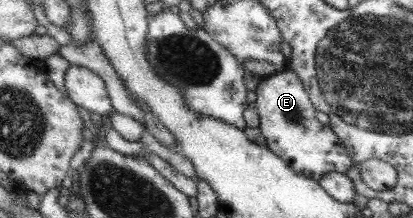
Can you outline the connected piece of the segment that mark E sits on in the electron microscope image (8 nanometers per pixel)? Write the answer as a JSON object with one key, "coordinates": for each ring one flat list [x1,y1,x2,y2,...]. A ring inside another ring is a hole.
{"coordinates":[[292,71,274,72,261,78,255,88,255,95,254,108,259,116,258,127,265,141,265,148,283,160,296,174,319,181,328,172,345,174,351,167,352,161,346,149,342,148,340,140,328,125,320,123,314,117,315,108,300,79]]}

